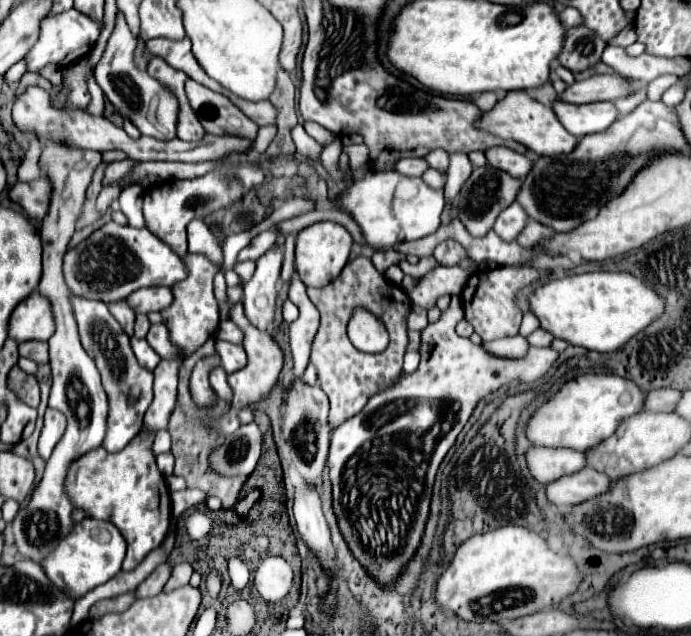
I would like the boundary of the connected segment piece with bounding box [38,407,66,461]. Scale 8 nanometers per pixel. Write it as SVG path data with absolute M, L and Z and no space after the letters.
M48 407L46 417L44 417L44 427L40 433L40 441L38 441L38 451L42 459L48 461L48 457L52 455L52 449L64 435L64 429L66 429L66 417L60 411L54 411Z

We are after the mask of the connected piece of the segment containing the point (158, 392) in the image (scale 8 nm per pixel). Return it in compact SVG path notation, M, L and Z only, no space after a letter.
M166 361L154 369L154 401L144 415L144 427L152 431L166 429L168 417L176 405L176 383L178 383L178 367L182 361Z

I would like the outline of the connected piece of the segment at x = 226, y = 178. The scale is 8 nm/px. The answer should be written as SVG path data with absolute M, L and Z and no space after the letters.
M264 125L258 131L258 137L252 145L252 149L244 155L230 155L230 161L238 161L238 167L220 167L214 173L208 173L204 177L196 177L196 179L170 179L158 185L152 185L146 189L144 193L144 221L146 227L162 241L166 241L172 251L176 255L186 255L188 251L188 243L186 243L186 225L194 219L194 217L208 217L210 213L226 207L226 205L234 205L240 203L244 199L244 195L258 183L264 181L264 173L254 165L256 161L260 161L260 153L264 153L268 149L268 145L272 143L276 135L276 127L274 125Z

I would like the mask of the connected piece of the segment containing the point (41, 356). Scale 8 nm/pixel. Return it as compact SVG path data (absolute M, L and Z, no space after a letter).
M26 341L26 343L20 343L18 349L20 349L20 357L28 357L38 365L48 363L48 343L44 341Z

